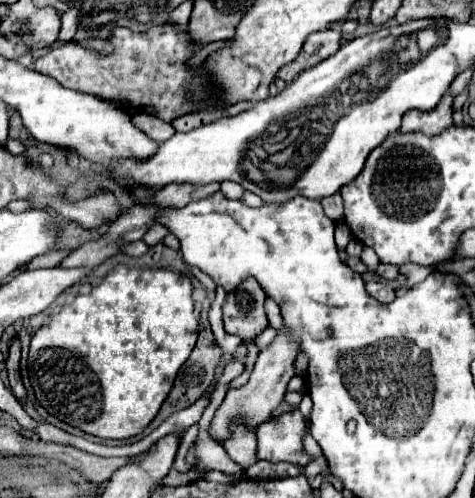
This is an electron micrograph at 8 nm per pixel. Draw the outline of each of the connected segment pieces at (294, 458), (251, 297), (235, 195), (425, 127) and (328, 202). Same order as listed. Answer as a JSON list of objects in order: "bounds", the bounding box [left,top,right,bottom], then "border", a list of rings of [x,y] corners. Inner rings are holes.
[{"bounds":[254,409,310,467],"border":[[[298,409],[260,423],[254,431],[256,457],[272,463],[288,461],[306,467],[310,463],[310,457],[304,453],[302,447],[302,437],[306,429],[308,425]]]},{"bounds":[224,279,268,341],"border":[[[246,279],[236,291],[228,293],[224,303],[226,331],[242,341],[254,341],[268,327],[264,301],[266,293],[256,279]]]},{"bounds":[220,181,244,199],"border":[[[224,181],[224,183],[220,185],[220,191],[222,191],[222,195],[228,197],[228,199],[240,199],[242,193],[244,193],[244,189],[242,189],[238,183],[234,183],[234,181]]]},{"bounds":[398,93,452,135],"border":[[[446,93],[442,103],[434,111],[408,111],[402,117],[402,127],[398,133],[424,133],[440,135],[452,125],[452,97]]]},{"bounds":[320,193,344,221],"border":[[[334,193],[334,195],[330,195],[330,197],[324,197],[320,203],[322,203],[322,207],[324,207],[326,215],[328,215],[332,221],[342,219],[342,209],[344,209],[344,203],[342,203],[340,193]]]}]

